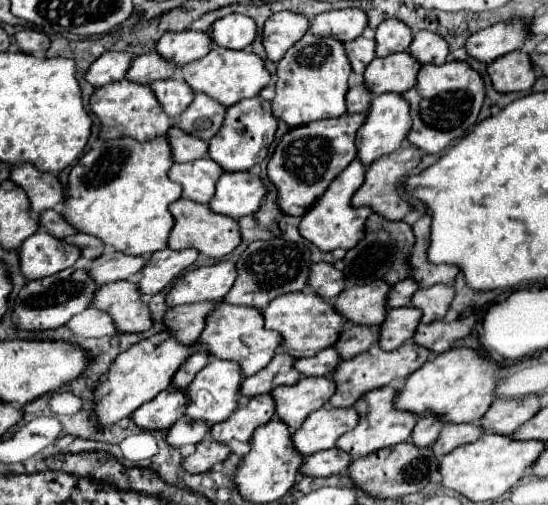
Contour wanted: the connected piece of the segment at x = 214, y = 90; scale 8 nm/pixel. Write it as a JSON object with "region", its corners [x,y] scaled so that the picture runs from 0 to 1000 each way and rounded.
{"region":[[[391,91],[391,99],[383,107],[376,107],[372,115],[339,127],[332,135],[332,147],[354,186],[372,182],[412,214],[427,210],[442,194],[471,190],[474,178],[493,162],[493,143],[485,139],[482,119],[474,111],[467,111],[464,103],[416,99],[416,95],[401,95],[401,91]]]}

